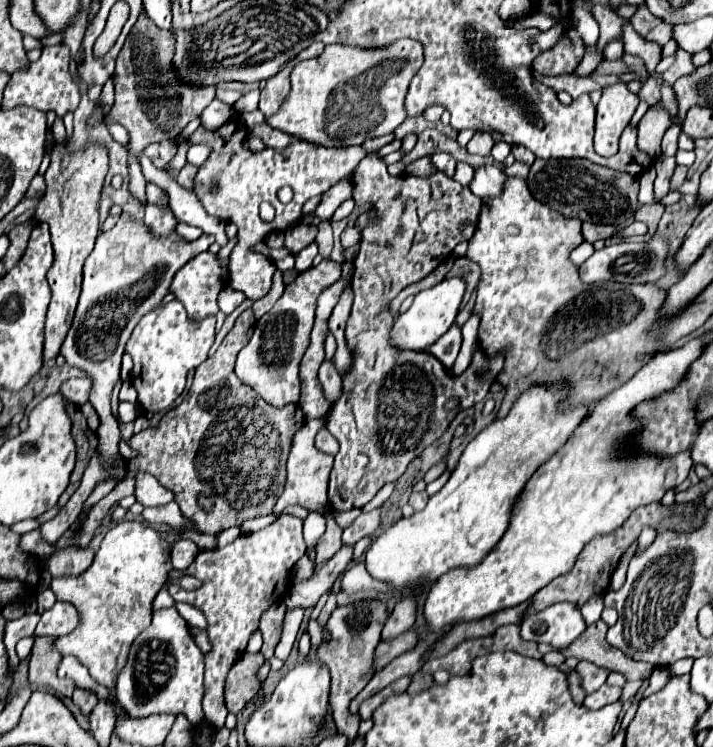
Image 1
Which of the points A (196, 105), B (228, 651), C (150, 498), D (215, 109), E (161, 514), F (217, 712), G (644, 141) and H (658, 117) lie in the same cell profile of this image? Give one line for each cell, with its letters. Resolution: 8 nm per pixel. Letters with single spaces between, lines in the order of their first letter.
A
B F
C
D
E
G H

